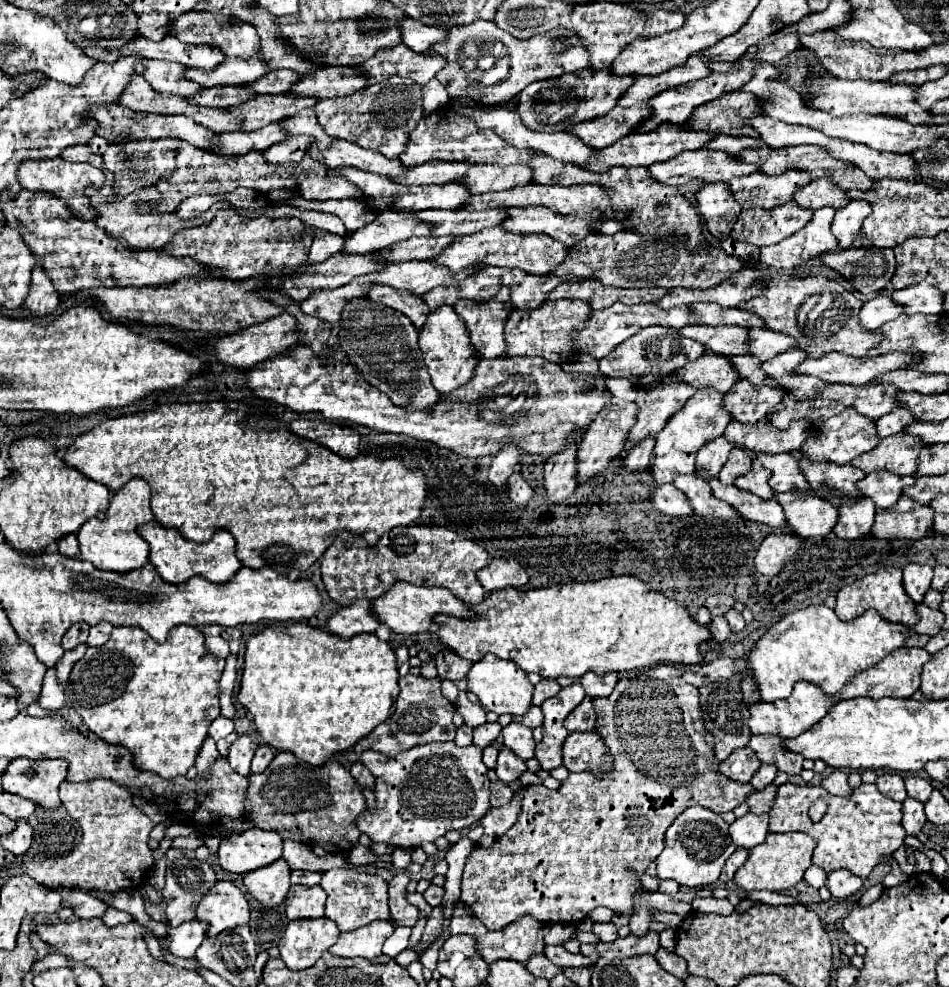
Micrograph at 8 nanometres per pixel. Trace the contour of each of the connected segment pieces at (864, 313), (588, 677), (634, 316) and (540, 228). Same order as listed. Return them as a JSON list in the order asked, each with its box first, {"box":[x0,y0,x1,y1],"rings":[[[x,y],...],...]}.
[{"box":[861,296,903,330],"rings":[[[875,296],[873,300],[865,302],[861,308],[861,324],[869,330],[877,330],[883,324],[895,320],[897,316],[903,314],[903,306],[893,302],[891,296]]]},{"box":[581,672,619,698],"rings":[[[587,672],[583,678],[581,678],[581,684],[587,692],[587,696],[591,698],[599,698],[599,696],[609,696],[617,684],[619,676],[613,672],[609,676],[597,676],[593,672]]]},{"box":[577,302,697,358],"rings":[[[615,302],[613,306],[605,308],[605,310],[595,310],[589,324],[579,332],[577,336],[577,348],[593,358],[603,358],[607,356],[617,344],[621,344],[623,340],[627,340],[629,336],[637,334],[641,328],[647,326],[671,326],[671,328],[683,328],[689,324],[697,324],[697,314],[691,312],[689,308],[671,308],[671,310],[663,310],[657,304],[623,304],[623,302]]]},{"box":[505,206,591,248],"rings":[[[527,206],[527,208],[511,208],[507,210],[505,230],[517,232],[517,234],[547,234],[559,242],[563,242],[567,248],[581,242],[591,228],[587,228],[585,218],[575,218],[567,214],[553,212],[545,206]]]}]

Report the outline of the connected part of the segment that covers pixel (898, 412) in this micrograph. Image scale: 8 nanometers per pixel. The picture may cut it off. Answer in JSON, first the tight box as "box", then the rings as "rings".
{"box":[877,408,917,438],"rings":[[[895,408],[893,412],[889,412],[877,420],[877,434],[881,438],[885,438],[885,436],[891,436],[891,434],[905,430],[913,422],[917,422],[917,418],[907,408]]]}

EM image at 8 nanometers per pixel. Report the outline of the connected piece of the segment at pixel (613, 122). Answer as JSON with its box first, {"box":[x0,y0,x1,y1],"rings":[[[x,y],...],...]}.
{"box":[569,102,653,148],"rings":[[[647,102],[629,108],[621,108],[617,104],[605,116],[575,124],[573,128],[569,128],[569,132],[579,136],[591,148],[605,148],[609,144],[615,144],[621,136],[637,130],[643,124],[643,120],[649,118],[651,112],[653,110]]]}

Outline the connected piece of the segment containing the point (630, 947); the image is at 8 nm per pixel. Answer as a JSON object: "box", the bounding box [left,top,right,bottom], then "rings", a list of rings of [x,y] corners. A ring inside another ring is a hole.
{"box":[595,932,659,958],"rings":[[[647,932],[645,936],[625,936],[617,938],[615,942],[597,942],[595,950],[601,958],[629,958],[629,956],[639,956],[639,954],[655,954],[659,948],[659,934],[657,932]]]}

